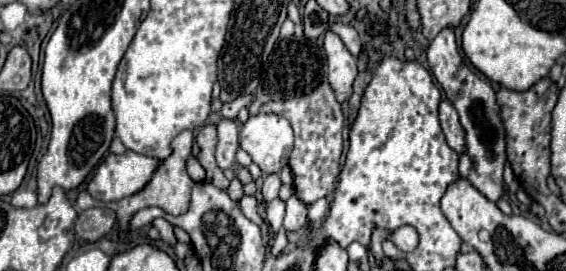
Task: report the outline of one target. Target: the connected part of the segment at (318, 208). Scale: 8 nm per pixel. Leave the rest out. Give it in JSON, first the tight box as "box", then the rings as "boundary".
{"box":[308,199,328,225],"boundary":[[[320,199],[320,201],[312,203],[310,209],[308,209],[308,219],[310,219],[310,223],[314,223],[314,225],[320,223],[322,217],[326,215],[326,209],[328,209],[328,201],[326,201],[326,199]]]}

